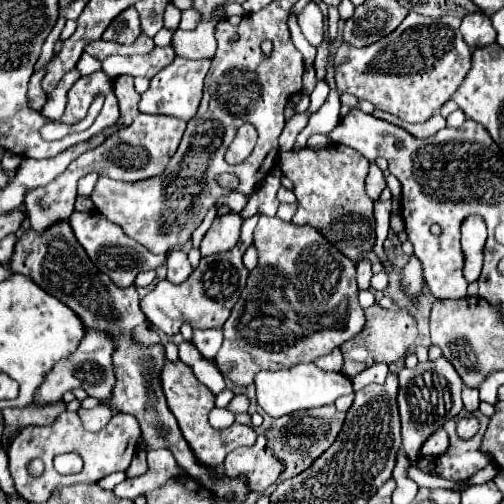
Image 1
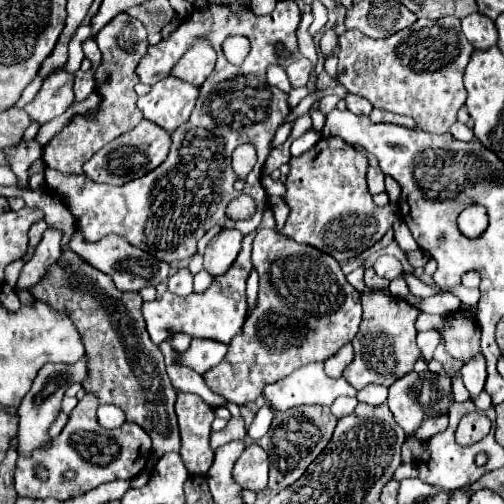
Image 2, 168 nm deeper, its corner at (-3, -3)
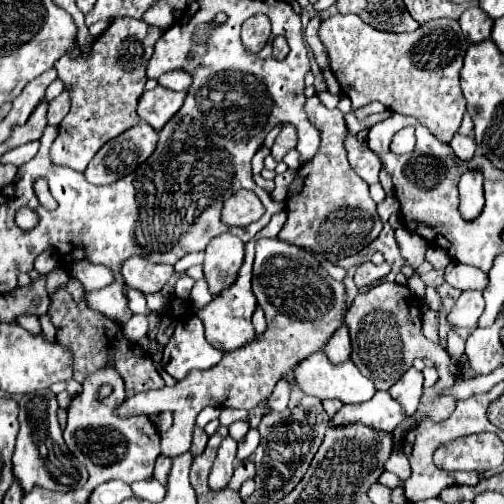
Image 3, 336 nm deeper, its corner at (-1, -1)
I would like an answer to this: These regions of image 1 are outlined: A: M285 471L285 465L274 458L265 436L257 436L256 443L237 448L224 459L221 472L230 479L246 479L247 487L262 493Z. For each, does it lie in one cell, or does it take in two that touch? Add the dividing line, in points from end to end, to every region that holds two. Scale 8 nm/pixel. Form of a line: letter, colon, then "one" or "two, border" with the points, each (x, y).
A: one

